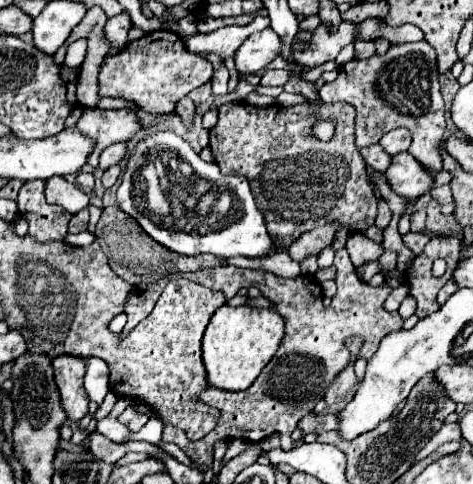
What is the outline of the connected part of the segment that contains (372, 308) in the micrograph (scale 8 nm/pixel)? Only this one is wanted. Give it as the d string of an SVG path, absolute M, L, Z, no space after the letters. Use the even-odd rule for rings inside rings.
M344 247L335 251L333 265L337 269L338 290L328 308L320 304L318 282L308 276L280 278L264 270L248 270L236 266L218 266L212 272L200 270L190 274L192 282L198 282L210 290L220 290L226 294L226 298L232 298L240 288L248 286L260 288L262 296L272 300L278 314L284 316L286 334L282 338L278 352L264 366L262 374L254 380L250 388L240 392L210 388L200 396L202 402L222 412L218 426L208 436L204 436L204 440L190 442L183 430L174 426L164 426L164 436L162 436L164 442L180 446L192 462L212 466L212 446L216 440L242 438L250 442L260 442L274 430L290 436L298 426L298 422L314 410L316 402L324 400L324 394L328 386L336 380L338 372L354 364L358 358L370 360L382 336L402 328L404 318L398 312L388 312L384 308L384 300L392 292L392 286L388 282L380 286L370 286L362 282ZM352 336L362 338L362 348L358 356L352 356L350 350L346 348L346 340L350 340Z

